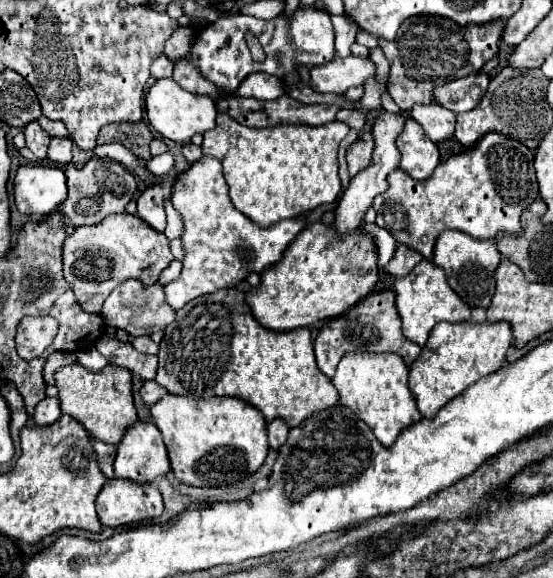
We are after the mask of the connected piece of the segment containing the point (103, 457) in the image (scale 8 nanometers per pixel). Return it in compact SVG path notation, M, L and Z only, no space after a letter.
M92 439L92 447L98 455L98 465L102 469L102 473L112 479L114 477L114 455L116 455L116 445L110 445L110 443L104 443L104 441L98 441L98 439Z

